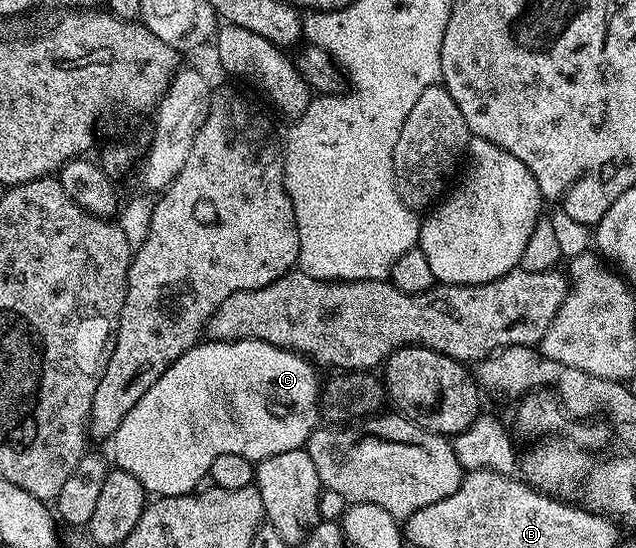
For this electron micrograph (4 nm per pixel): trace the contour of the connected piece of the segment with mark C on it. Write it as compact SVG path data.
M246 338L236 342L200 341L193 348L186 350L159 377L157 384L153 384L153 388L149 388L149 392L145 392L145 396L141 396L141 400L137 400L137 404L133 404L133 408L129 408L129 412L125 412L125 420L121 420L117 432L109 442L112 452L115 453L114 465L118 469L129 472L129 476L136 478L148 495L172 498L198 491L201 486L199 481L210 475L211 465L213 460L217 460L217 456L245 456L245 460L257 464L269 456L277 456L277 452L289 452L306 447L307 438L317 429L318 422L315 421L321 418L321 382L319 386L318 372L320 373L316 363L312 362L310 358L304 358L303 355L297 354L293 350L283 350L279 346L261 340Z

